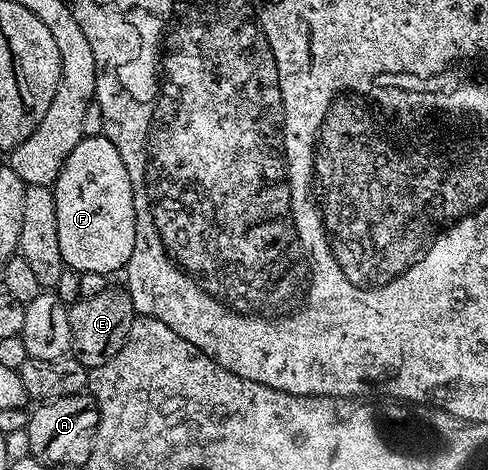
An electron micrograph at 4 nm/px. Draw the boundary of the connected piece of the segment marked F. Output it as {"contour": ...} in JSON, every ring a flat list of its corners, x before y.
{"contour":[[102,134,85,136,70,150,70,158,62,166,54,185,56,213,58,214,58,247,62,250,65,265,73,272,89,272,108,276,119,270,127,269,130,254,134,254,136,237,136,211,134,194,130,186,130,174,122,162,122,154,114,150,114,142]]}

